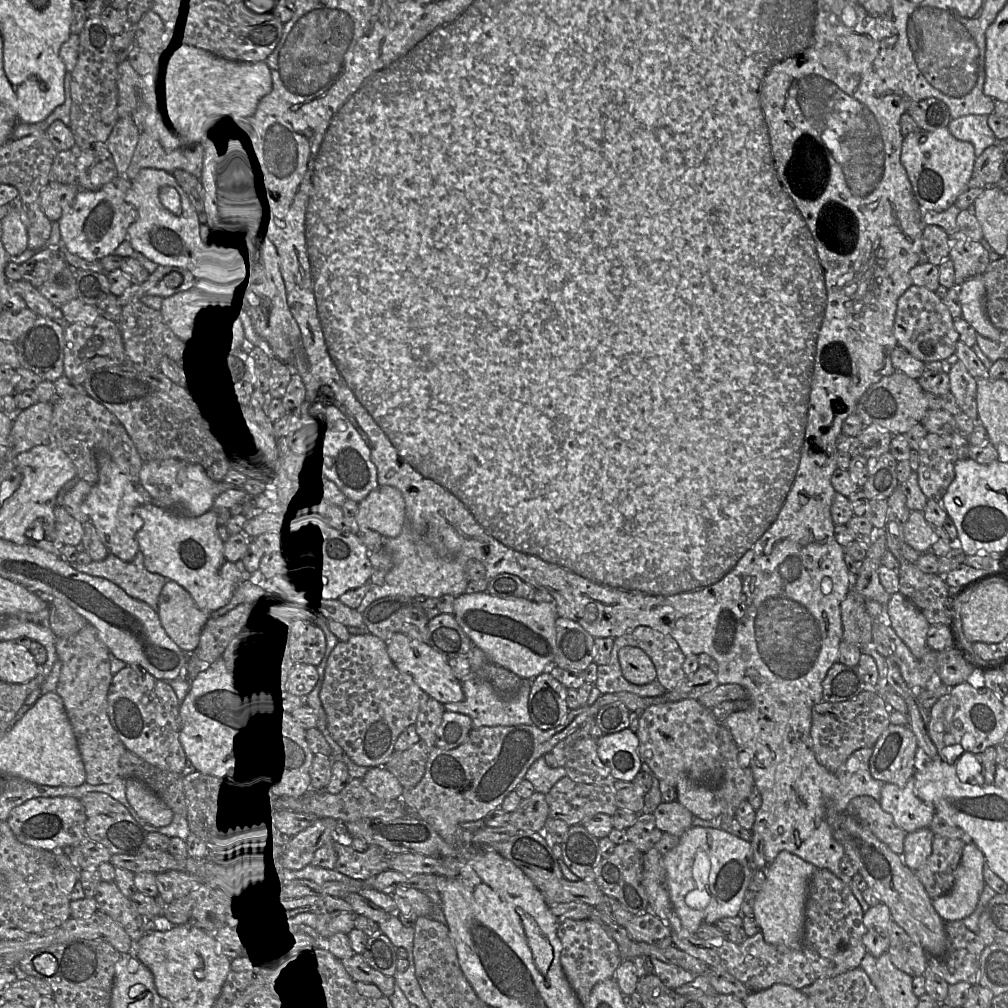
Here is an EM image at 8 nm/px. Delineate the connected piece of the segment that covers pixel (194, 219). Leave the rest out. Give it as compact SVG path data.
M143 169L139 172L139 174L132 180L132 186L131 188L126 192L125 195L125 201L137 210L137 219L134 223L132 223L128 229L127 232L127 240L130 242L132 245L133 249L136 251L140 252L143 254L145 257L147 257L149 260L153 261L154 263L158 264L159 266L173 266L173 267L181 267L188 269L191 271L193 274L199 277L202 275L203 271L210 271L207 270L207 261L208 261L208 256L209 256L209 248L207 244L207 239L206 239L206 224L204 222L204 217L203 214L201 214L197 208L194 206L193 201L190 199L190 196L188 196L189 201L190 201L190 207L187 211L183 211L182 215L177 216L171 213L169 210L167 210L163 204L160 201L160 191L164 187L174 187L177 191L178 189L182 189L180 184L177 182L175 177L171 172L166 172L164 170L158 170L158 169Z

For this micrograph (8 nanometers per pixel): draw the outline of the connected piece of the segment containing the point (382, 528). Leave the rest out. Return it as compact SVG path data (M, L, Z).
M379 486L358 506L356 527L370 528L383 537L397 537L405 521L405 501L393 486Z

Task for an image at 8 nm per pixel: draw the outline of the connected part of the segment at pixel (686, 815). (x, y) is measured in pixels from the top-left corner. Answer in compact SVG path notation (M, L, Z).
M678 801L662 802L653 812L655 823L662 832L681 837L692 827L693 814Z

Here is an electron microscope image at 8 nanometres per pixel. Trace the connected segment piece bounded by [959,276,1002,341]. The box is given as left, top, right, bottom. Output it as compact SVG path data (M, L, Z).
M974 276L959 286L962 318L981 336L993 341L1000 338L1002 331L990 321L986 312L985 284L982 276Z

